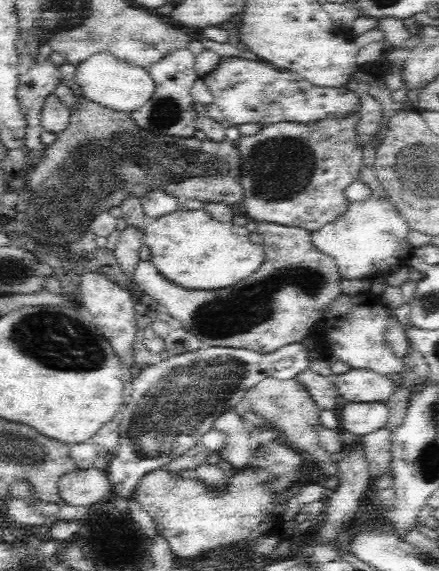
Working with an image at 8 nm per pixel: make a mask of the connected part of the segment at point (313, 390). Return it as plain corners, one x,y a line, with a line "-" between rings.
309,368
300,373
296,378
307,389
308,394
322,411
338,413
340,406
336,402
338,391
332,382
332,376
316,374

